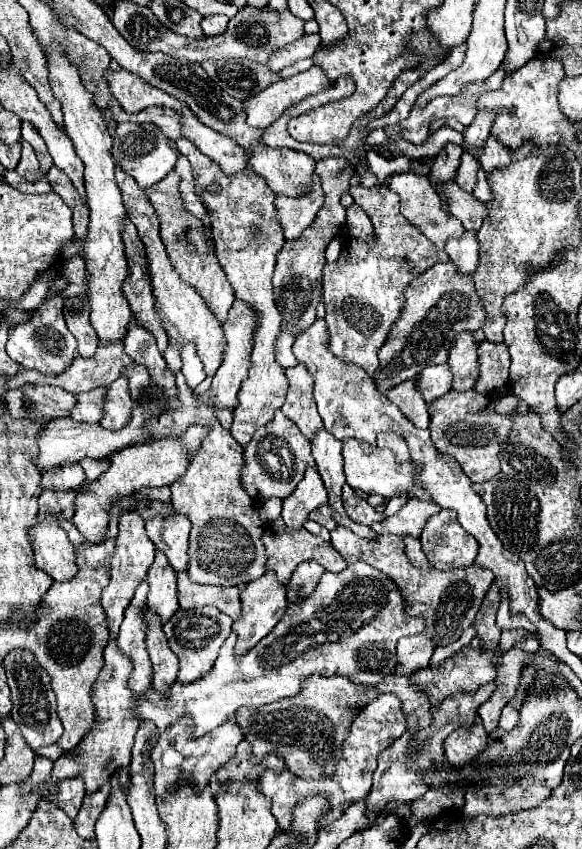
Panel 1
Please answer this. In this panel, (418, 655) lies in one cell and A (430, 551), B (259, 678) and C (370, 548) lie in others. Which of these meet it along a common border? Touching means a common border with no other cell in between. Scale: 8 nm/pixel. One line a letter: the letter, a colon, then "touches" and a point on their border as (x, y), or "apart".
A: apart
B: touches (396, 646)
C: touches (429, 639)

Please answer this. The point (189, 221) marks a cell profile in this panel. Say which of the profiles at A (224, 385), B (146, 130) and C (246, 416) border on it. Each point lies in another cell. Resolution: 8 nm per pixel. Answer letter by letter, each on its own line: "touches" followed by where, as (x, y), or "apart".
A: touches (228, 310)
B: touches (160, 180)
C: touches (220, 262)

